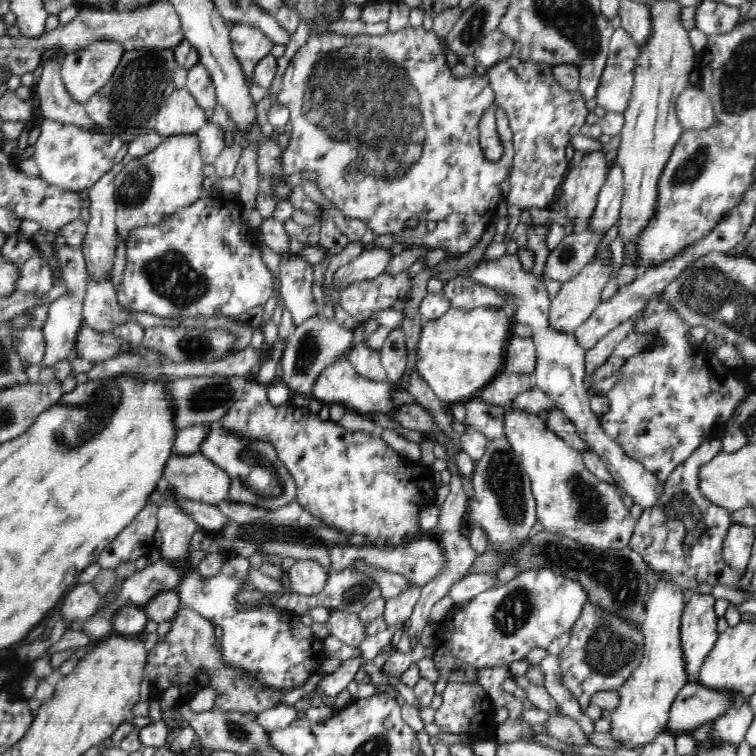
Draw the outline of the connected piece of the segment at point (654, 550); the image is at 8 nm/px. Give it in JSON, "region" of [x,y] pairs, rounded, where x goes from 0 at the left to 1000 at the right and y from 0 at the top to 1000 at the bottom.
{"region":[[[950,581],[929,587],[880,636],[880,648],[870,668],[852,673],[840,693],[831,722],[847,731],[870,767],[894,770],[905,780],[940,780],[958,774],[972,780],[993,782],[995,765],[970,754],[956,737],[956,717],[968,693],[960,672],[942,667],[925,649],[925,626],[955,595]]]}

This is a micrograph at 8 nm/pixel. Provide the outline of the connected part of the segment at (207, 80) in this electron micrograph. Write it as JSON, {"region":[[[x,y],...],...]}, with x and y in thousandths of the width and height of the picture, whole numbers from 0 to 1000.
{"region":[[[262,82],[247,97],[249,119],[259,136],[274,149],[286,143],[286,119],[272,89]]]}

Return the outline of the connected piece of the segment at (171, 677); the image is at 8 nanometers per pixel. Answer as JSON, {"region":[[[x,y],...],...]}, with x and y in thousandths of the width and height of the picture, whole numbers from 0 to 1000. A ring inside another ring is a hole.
{"region":[[[237,803],[228,828],[217,844],[208,848],[205,856],[196,864],[190,894],[197,897],[200,909],[209,917],[218,917],[230,905],[237,910],[239,919],[234,923],[231,934],[249,930],[263,911],[279,910],[286,914],[282,938],[304,942],[315,940],[341,947],[354,937],[373,933],[376,915],[366,909],[356,909],[331,896],[323,885],[299,880],[294,874],[294,851],[286,845],[284,827],[279,820],[270,817],[265,811],[251,803]],[[262,894],[272,894],[275,902],[267,906]]]}

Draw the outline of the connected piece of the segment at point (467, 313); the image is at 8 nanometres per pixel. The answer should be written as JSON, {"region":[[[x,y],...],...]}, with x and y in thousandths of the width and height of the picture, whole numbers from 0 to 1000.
{"region":[[[595,406],[582,421],[566,425],[558,431],[549,483],[582,529],[589,533],[622,529],[646,509],[648,503],[665,493],[667,460],[679,442],[676,438],[680,427],[680,421],[667,407],[630,406],[619,410]]]}

